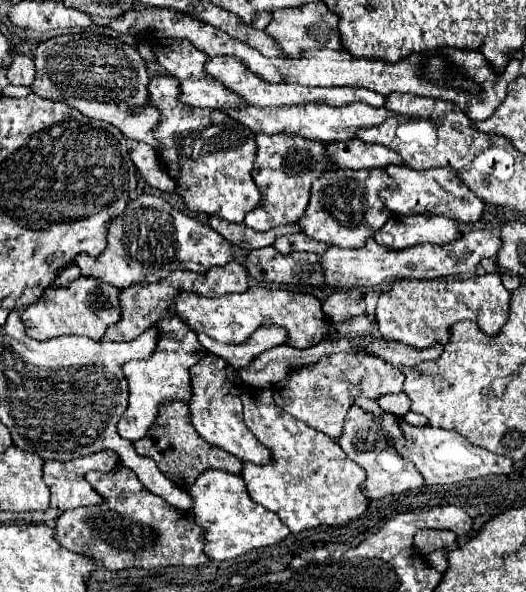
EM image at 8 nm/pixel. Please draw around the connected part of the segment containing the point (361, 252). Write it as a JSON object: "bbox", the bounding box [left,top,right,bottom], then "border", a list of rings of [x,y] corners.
{"bbox":[319,231,501,289],"border":[[[471,231],[457,241],[447,245],[419,245],[405,251],[391,251],[387,247],[377,245],[373,239],[367,241],[361,249],[327,249],[319,255],[319,265],[323,271],[325,285],[329,289],[355,289],[355,287],[371,287],[379,285],[385,279],[409,277],[409,279],[437,279],[445,275],[461,275],[475,273],[475,265],[483,257],[495,257],[501,239],[491,235],[489,231]]]}

